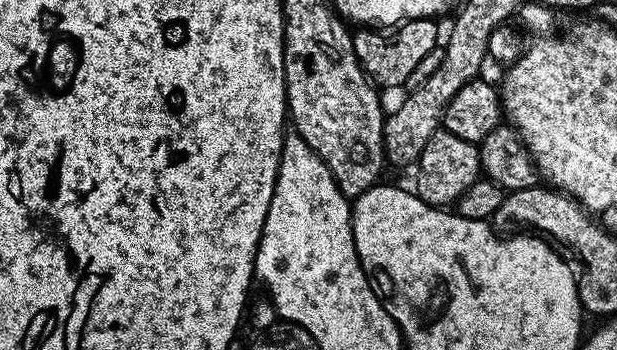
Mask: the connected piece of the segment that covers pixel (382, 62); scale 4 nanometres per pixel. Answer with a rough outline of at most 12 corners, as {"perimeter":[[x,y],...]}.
{"perimeter":[[433,19],[353,35],[359,65],[378,88],[408,84],[439,46]]}

